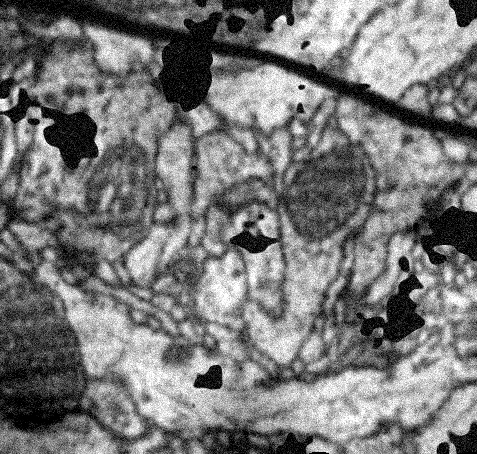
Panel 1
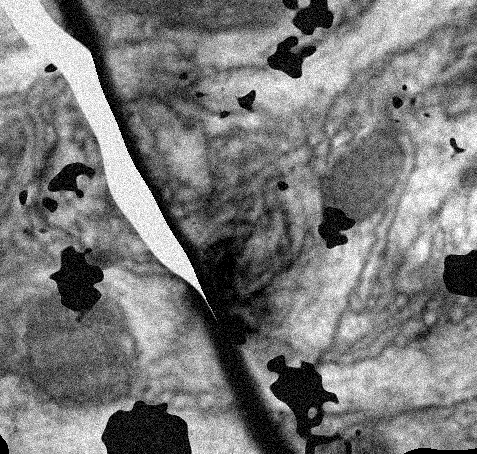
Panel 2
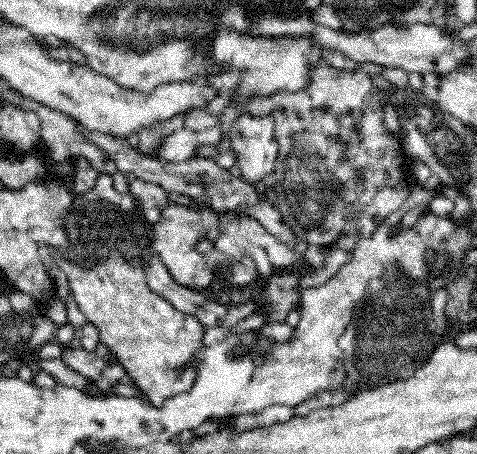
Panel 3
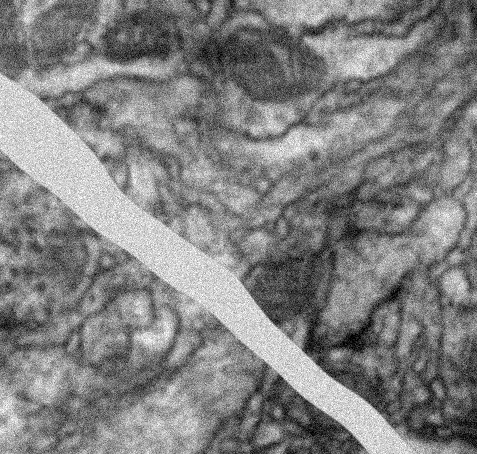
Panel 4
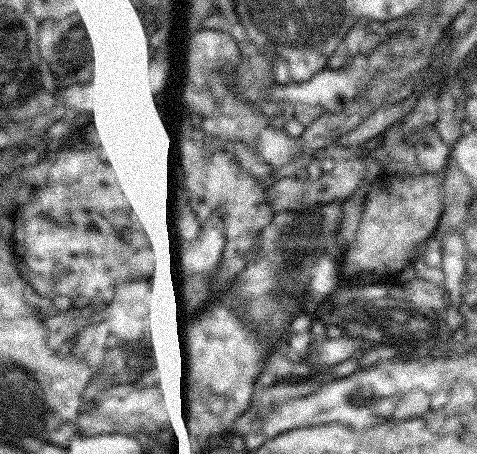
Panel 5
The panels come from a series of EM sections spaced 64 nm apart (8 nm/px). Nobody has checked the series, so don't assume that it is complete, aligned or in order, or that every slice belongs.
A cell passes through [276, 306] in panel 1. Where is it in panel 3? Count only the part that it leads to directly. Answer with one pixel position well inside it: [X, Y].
[174, 238]

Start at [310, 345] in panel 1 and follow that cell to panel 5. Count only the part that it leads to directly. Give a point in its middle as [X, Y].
[337, 351]

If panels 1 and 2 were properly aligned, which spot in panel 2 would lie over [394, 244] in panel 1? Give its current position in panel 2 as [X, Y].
[426, 225]

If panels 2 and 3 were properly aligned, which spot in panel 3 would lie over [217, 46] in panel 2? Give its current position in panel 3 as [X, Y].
[182, 57]

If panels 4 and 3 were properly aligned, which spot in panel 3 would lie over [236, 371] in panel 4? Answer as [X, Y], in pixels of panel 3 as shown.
[105, 295]

